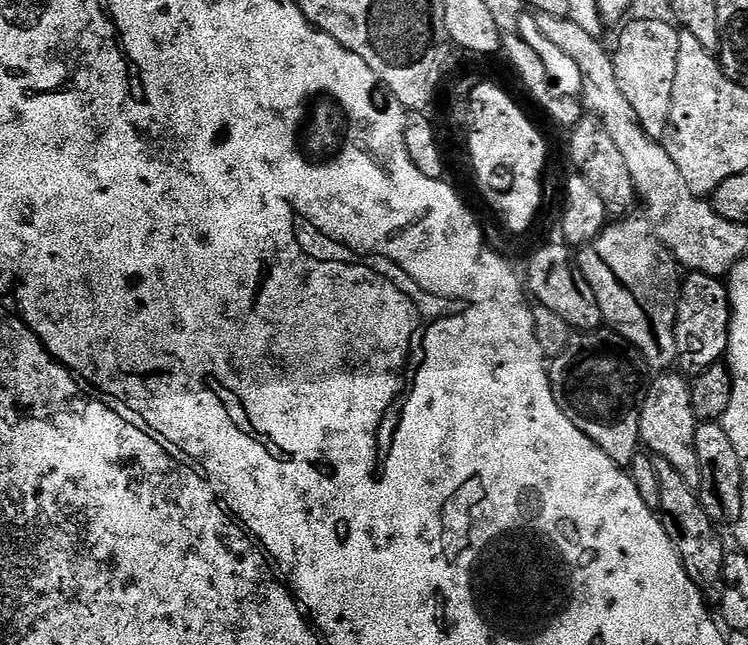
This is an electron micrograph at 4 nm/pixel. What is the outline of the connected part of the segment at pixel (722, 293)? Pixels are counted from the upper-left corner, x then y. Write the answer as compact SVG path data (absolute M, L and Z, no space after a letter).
M689 271L683 277L680 298L676 301L676 355L679 367L685 373L695 374L721 363L728 350L731 325L732 302L728 297L727 283L719 276Z

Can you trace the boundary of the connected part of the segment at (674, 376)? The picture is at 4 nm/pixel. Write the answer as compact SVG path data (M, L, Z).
M664 370L657 376L660 377L657 380L655 377L649 383L646 402L642 406L640 439L643 447L653 457L670 462L682 474L685 482L693 486L699 485L701 466L695 448L695 432L698 421L692 401L692 385L687 379L684 381L685 377L676 370Z

